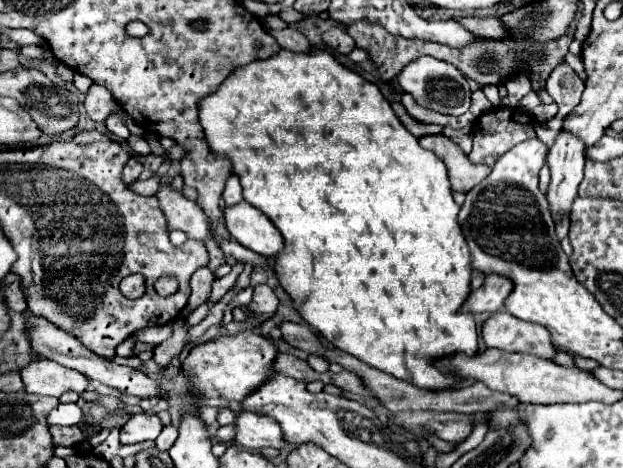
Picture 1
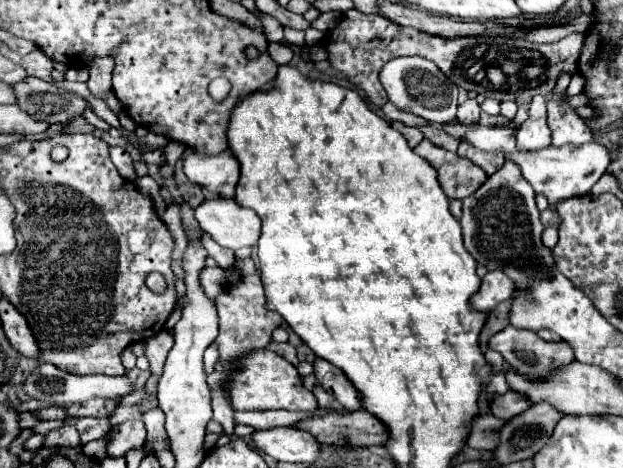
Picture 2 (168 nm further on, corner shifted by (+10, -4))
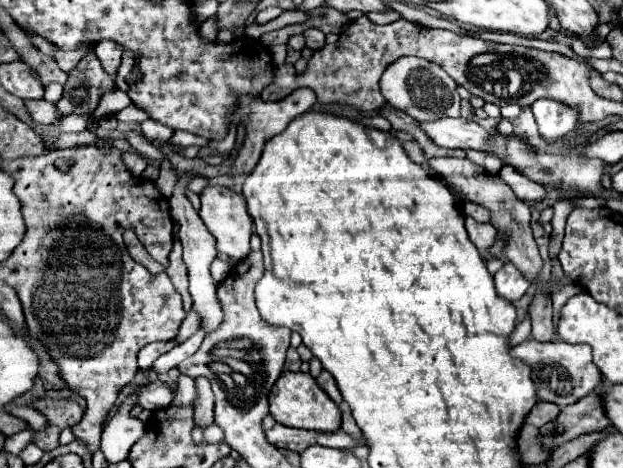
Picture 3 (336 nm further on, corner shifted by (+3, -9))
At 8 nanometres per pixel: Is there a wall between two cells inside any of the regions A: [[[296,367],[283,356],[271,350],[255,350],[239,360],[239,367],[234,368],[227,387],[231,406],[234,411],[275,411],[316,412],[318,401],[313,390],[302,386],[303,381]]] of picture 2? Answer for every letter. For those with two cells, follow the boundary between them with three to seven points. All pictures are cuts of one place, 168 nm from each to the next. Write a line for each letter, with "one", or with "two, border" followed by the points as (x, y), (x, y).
A: one

